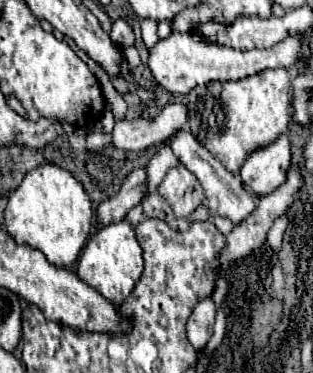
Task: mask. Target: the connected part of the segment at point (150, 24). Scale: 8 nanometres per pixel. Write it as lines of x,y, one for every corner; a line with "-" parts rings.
144,19
142,21
142,41
144,41
144,45
146,45
148,51
152,51
152,47
158,43
156,27
158,27
158,23
154,19

